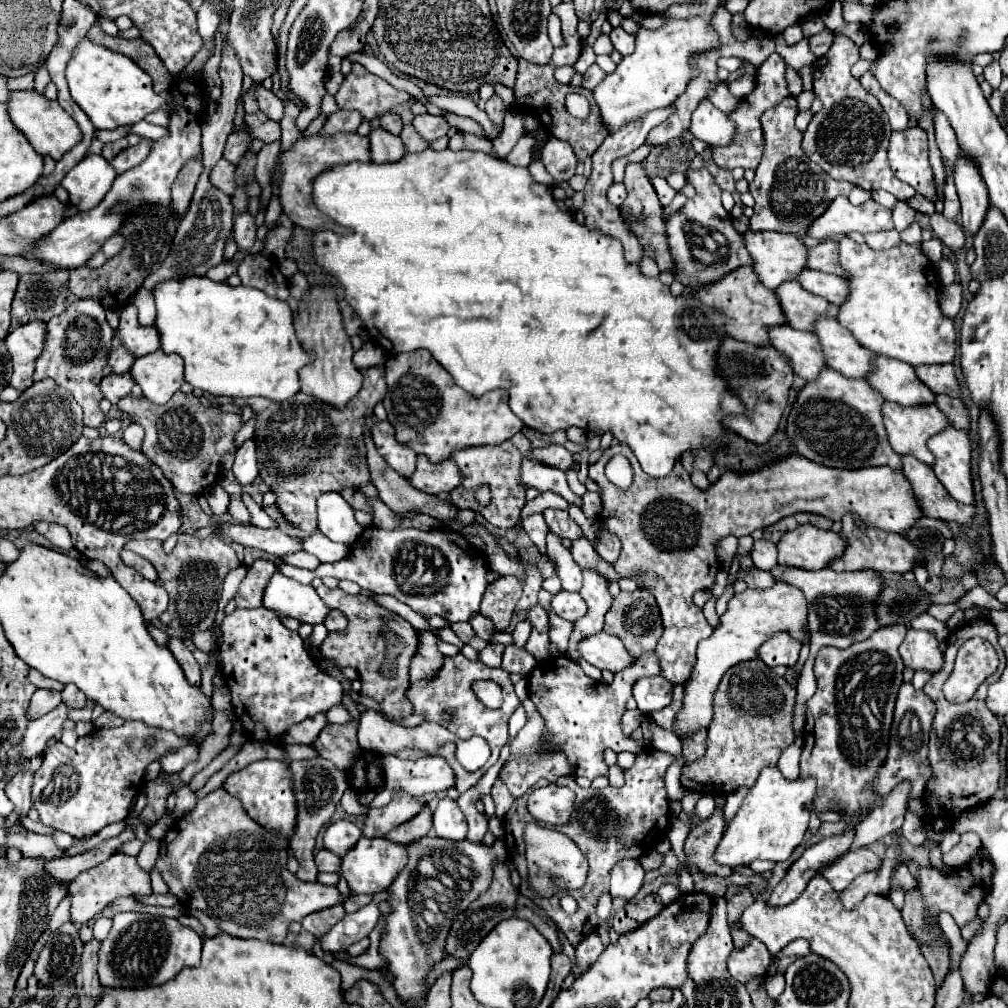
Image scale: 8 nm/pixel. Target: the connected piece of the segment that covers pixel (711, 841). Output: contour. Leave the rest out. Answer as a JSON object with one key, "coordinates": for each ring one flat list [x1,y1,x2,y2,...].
{"coordinates":[[715,811,711,819,707,821,697,821,693,831,689,833,687,841,685,841,685,855,687,859,691,859,693,863,697,863,697,867,703,873,713,873,719,877,729,877,733,871,729,865,721,865,713,859,713,851,717,841,723,835,723,811]]}

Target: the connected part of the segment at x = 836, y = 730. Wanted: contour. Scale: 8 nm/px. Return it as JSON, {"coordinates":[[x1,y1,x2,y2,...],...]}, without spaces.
{"coordinates":[[891,625,875,631,869,639,853,643,847,649,821,647,815,659,817,691,805,703,807,721,803,727,805,749,801,755,801,775,813,775,817,779,817,797,815,797,817,811,827,811,835,801,843,807,845,813,857,813,859,809,867,809,867,805,877,799,877,795,869,787,887,755,893,707,897,691,903,683,903,669,905,669,899,657,899,645,903,643,903,637,905,627]]}

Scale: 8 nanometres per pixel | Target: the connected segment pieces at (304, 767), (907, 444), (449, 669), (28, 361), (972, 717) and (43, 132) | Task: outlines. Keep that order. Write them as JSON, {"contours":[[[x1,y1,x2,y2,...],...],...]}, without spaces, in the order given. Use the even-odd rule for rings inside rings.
{"contours":[[[311,759,311,761,293,761,291,765,293,771,293,785,295,785,295,797,299,805,299,823,297,831,291,839,291,851,299,861,299,871,295,873,297,879,303,881,315,881,317,879,317,867,313,861,313,847,315,847,315,837,319,829,331,819,335,805,341,801,341,795,349,789,349,781,345,771,339,771,333,763,325,759],[333,787,335,787,335,803,333,803]],[[887,401,883,405,883,419,885,419,885,427,887,427,887,435,893,451,897,451,899,455,913,455,927,465,935,463,933,453,927,449,929,437,943,433,951,425,951,421,935,405,933,407,901,407,897,403]],[[457,653,455,657,443,657,443,665,439,667,439,671,437,671,431,679,423,679,423,681,419,681,419,683,411,683,409,689,407,689,407,699,409,699,411,705,413,705,413,715,423,715,425,721,439,723,439,725,447,727,451,733,455,733,455,735,461,737,461,739,469,739,469,737,473,737,473,735,479,735,479,737,483,737,483,739,489,743,489,747,491,747,491,757,489,757,489,761,487,761,479,771,475,771,475,773,465,771,465,769,457,763,457,759,455,759,455,743,447,743,447,745,439,747,435,753,425,753,425,751,413,749,413,747,407,747,407,749,403,749,403,751,397,753,399,759,411,759,411,761,417,761,417,759,427,757,427,755,441,755,441,757,451,765,451,769,455,771,455,779,457,779,455,789,457,789,459,793,465,793,469,787,473,787,473,785,485,775,485,771,487,771,493,763,497,763,501,747,509,741,507,721,509,721,509,717,513,715,513,711,517,709,517,705,519,705,519,699,517,699,517,695,515,695,515,691,513,691,513,683,511,683,511,679,509,679,509,673,505,673,503,669,491,669,491,667,487,667,485,663,469,661,463,653],[477,679,493,679,497,685,501,685,501,689,503,689,503,707,491,711,491,709,483,707,483,705,475,699,475,693,473,693,471,685,473,685,473,681,477,681]],[[31,321,27,325,21,325,5,337,7,353,13,363,11,387,25,391,33,385,33,363,41,353,43,341,45,341,43,321]],[[977,619,977,621,965,623,965,627,953,631,949,635,947,645,941,671,937,675,933,675,927,681,927,685,923,687,925,695,935,703,937,713,935,713,933,727,931,727,931,733,929,733,929,763,931,763,931,769,933,769,933,779,931,779,931,783,927,783,921,801,923,801,923,809,925,809,927,817,933,817,933,819,943,817,947,821,953,821,951,815,953,815,955,809,969,811,969,809,981,807,999,789,999,779,1001,779,1001,765,999,765,1001,731,999,729,1001,727,999,727,999,719,987,709,985,697,987,697,989,685,1000,678,1006,666,1006,658,998,643,997,629,987,619],[975,635,981,635,983,639,993,643,993,647,998,654,999,666,997,671,980,685,981,687,977,689,977,693,973,695,971,701,955,705,955,703,949,703,943,697,941,687,953,671,959,647,963,645,963,641,967,641],[951,775,953,775,953,779,951,779]],[[13,91,7,103,7,109,15,127,29,139,29,143,39,155,49,155,55,161,59,161,67,151,71,151,83,139,83,133,77,129,77,123,73,121,73,117,67,115,57,101,47,99,43,93]]]}

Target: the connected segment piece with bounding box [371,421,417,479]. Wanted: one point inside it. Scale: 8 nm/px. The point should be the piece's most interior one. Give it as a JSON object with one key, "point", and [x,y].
{"point":[398,456]}

